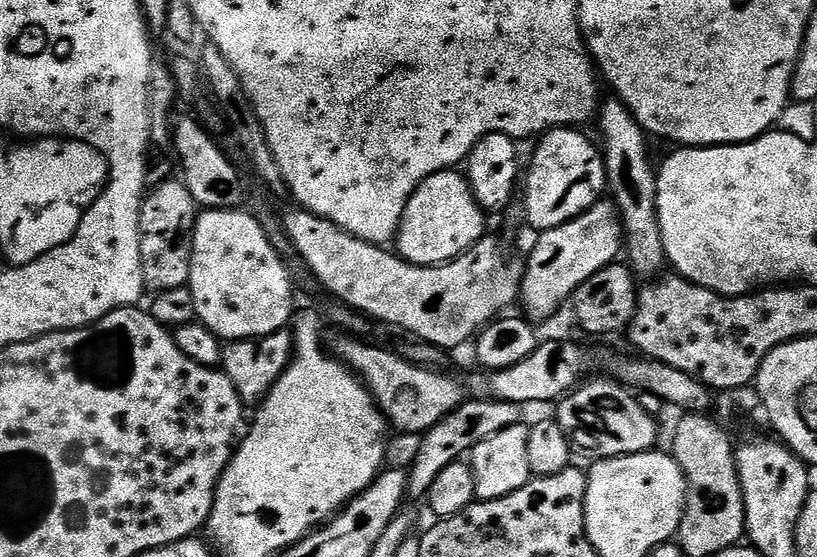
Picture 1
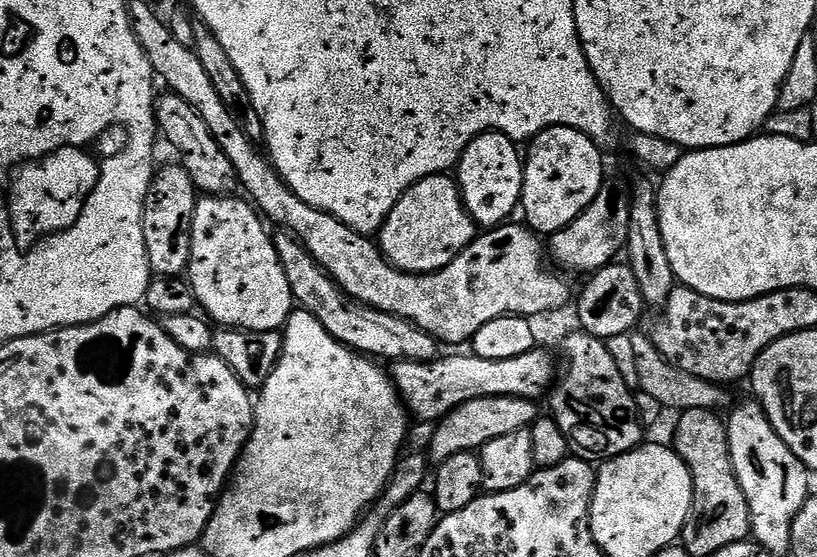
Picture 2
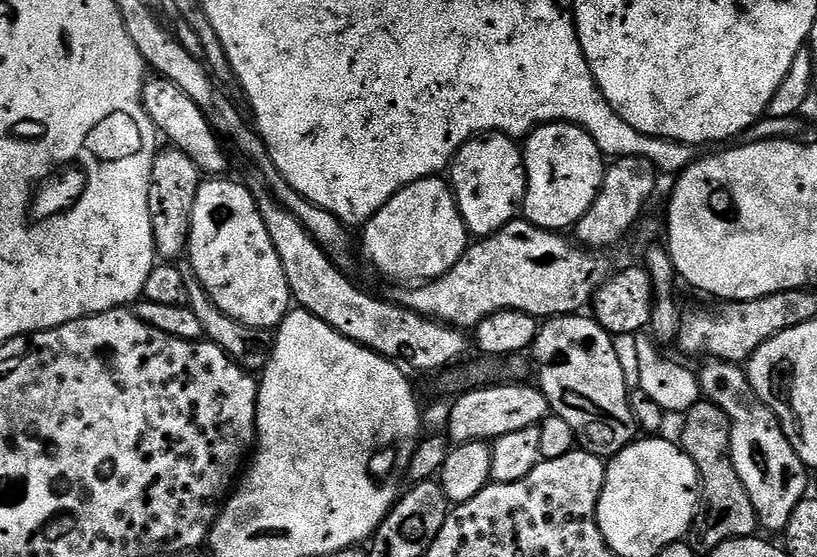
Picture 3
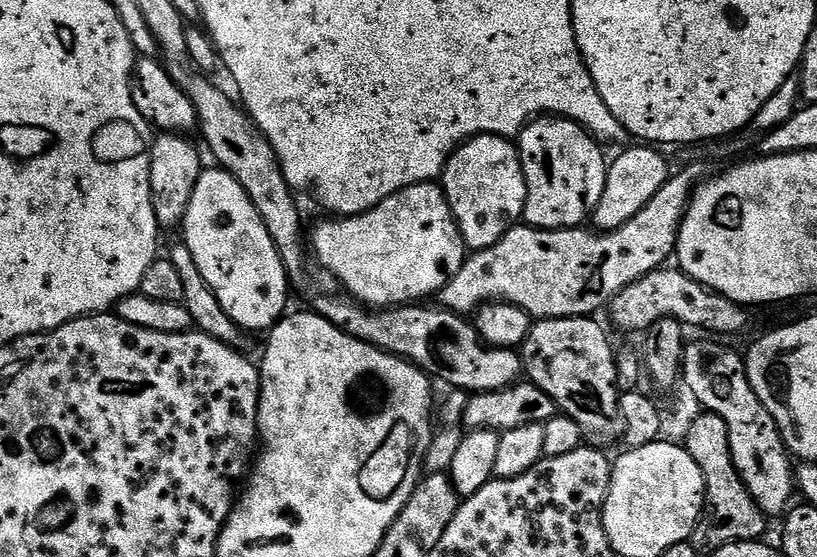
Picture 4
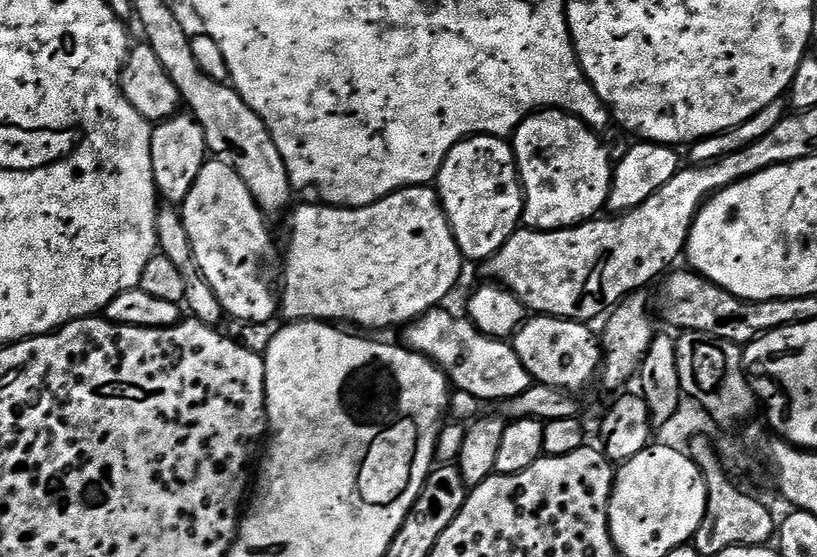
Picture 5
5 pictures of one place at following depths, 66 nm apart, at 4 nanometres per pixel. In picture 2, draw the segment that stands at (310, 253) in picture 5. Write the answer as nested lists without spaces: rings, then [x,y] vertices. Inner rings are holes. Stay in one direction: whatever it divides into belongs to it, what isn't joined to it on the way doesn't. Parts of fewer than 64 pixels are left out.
[[[451,175],[427,176],[406,190],[390,210],[378,233],[380,251],[403,272],[437,272],[449,264],[477,235],[477,225],[464,208],[460,186]]]

